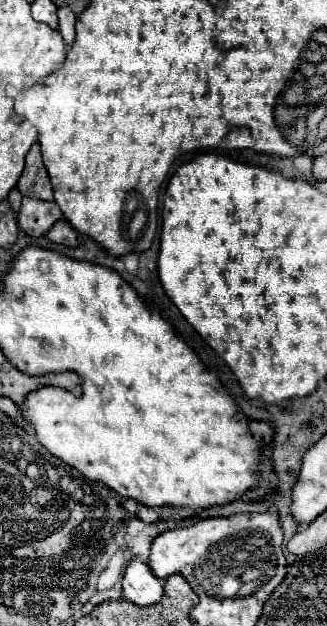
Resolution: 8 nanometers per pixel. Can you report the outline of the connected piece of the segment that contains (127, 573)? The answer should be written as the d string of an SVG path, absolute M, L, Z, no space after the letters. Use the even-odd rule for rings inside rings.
M133 557L123 571L123 597L135 605L153 605L163 597L163 581L153 575L151 567L141 557Z

